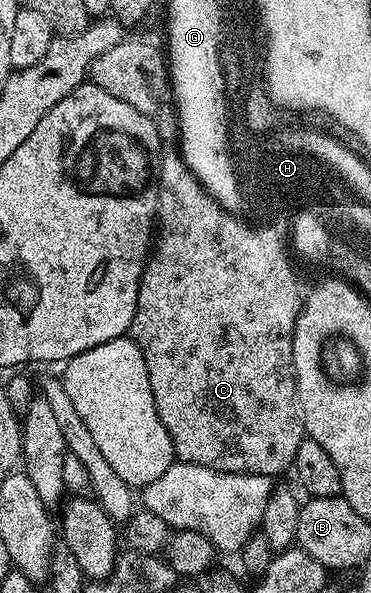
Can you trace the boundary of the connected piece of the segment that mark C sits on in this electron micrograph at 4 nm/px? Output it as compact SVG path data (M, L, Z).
M176 149L165 150L159 154L159 182L161 178L161 190L156 191L155 194L155 218L159 223L159 233L155 238L155 249L152 251L151 257L148 259L145 273L141 275L141 287L137 293L137 311L133 317L133 324L131 327L131 337L137 343L138 348L141 349L145 356L145 363L149 372L149 379L151 380L151 390L155 396L155 404L159 416L163 420L163 424L167 428L167 432L173 440L173 453L182 462L194 462L200 466L210 465L215 470L225 470L229 474L268 474L276 476L280 470L288 471L293 464L293 457L295 452L299 452L299 444L303 437L303 423L301 415L297 409L297 378L293 375L293 329L297 323L297 318L301 314L301 307L303 305L303 290L297 287L297 278L293 275L293 266L289 263L289 258L285 255L287 252L286 243L278 244L276 240L264 240L258 236L253 235L252 231L245 230L244 227L236 224L235 216L219 203L214 200L210 194L201 186L200 180L193 175L191 168L187 168L187 164L183 161L180 153Z

